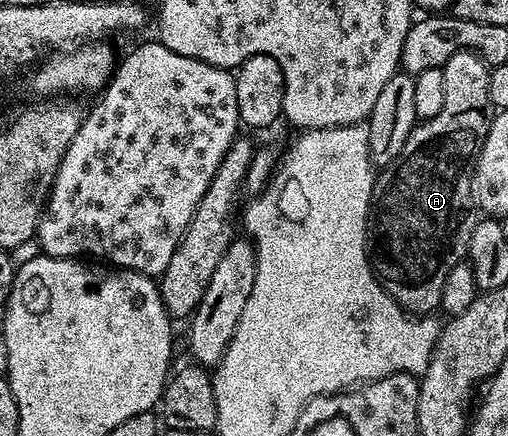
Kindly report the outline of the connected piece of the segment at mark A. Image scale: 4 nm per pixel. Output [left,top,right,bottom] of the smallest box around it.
[366,51,492,317]

